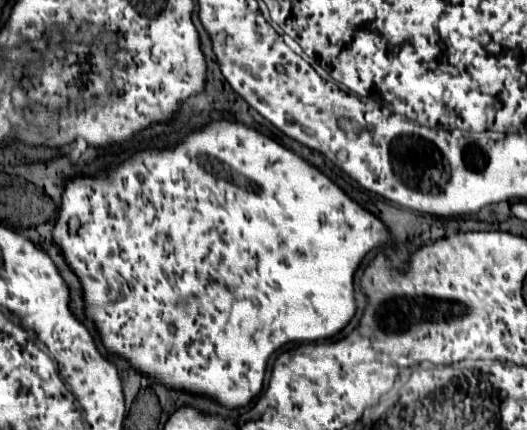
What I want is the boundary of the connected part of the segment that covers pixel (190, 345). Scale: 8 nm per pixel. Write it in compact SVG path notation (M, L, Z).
M214 122L188 134L172 150L144 150L132 156L132 160L128 158L118 166L100 170L98 178L100 180L80 176L66 182L60 216L54 228L54 240L62 246L68 264L82 280L86 314L96 322L108 352L124 356L138 372L152 376L164 386L210 396L224 408L246 406L256 394L260 394L266 362L280 346L288 342L318 342L336 336L356 312L354 272L360 260L370 250L390 244L386 226L374 214L366 212L352 198L348 198L318 168L310 166L268 136L234 122Z

